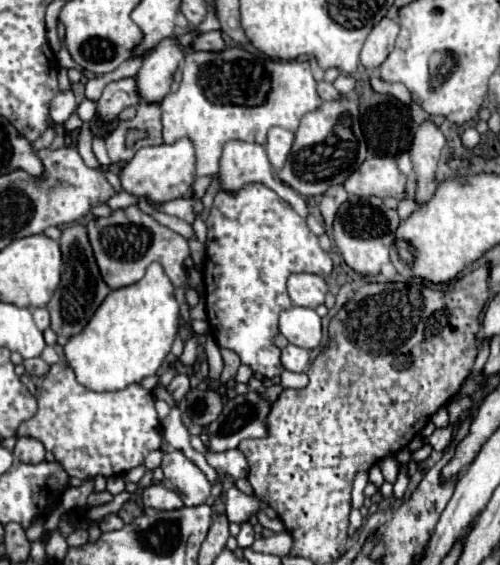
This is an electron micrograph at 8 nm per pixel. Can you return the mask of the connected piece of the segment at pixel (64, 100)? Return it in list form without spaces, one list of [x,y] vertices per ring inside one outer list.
[[[69,90],[69,92],[59,92],[59,94],[53,98],[53,102],[51,102],[51,112],[49,112],[49,116],[51,116],[51,120],[53,120],[55,124],[63,124],[63,122],[67,122],[67,118],[75,112],[75,108],[77,108],[77,102],[75,102],[73,92],[71,92],[71,90]]]

